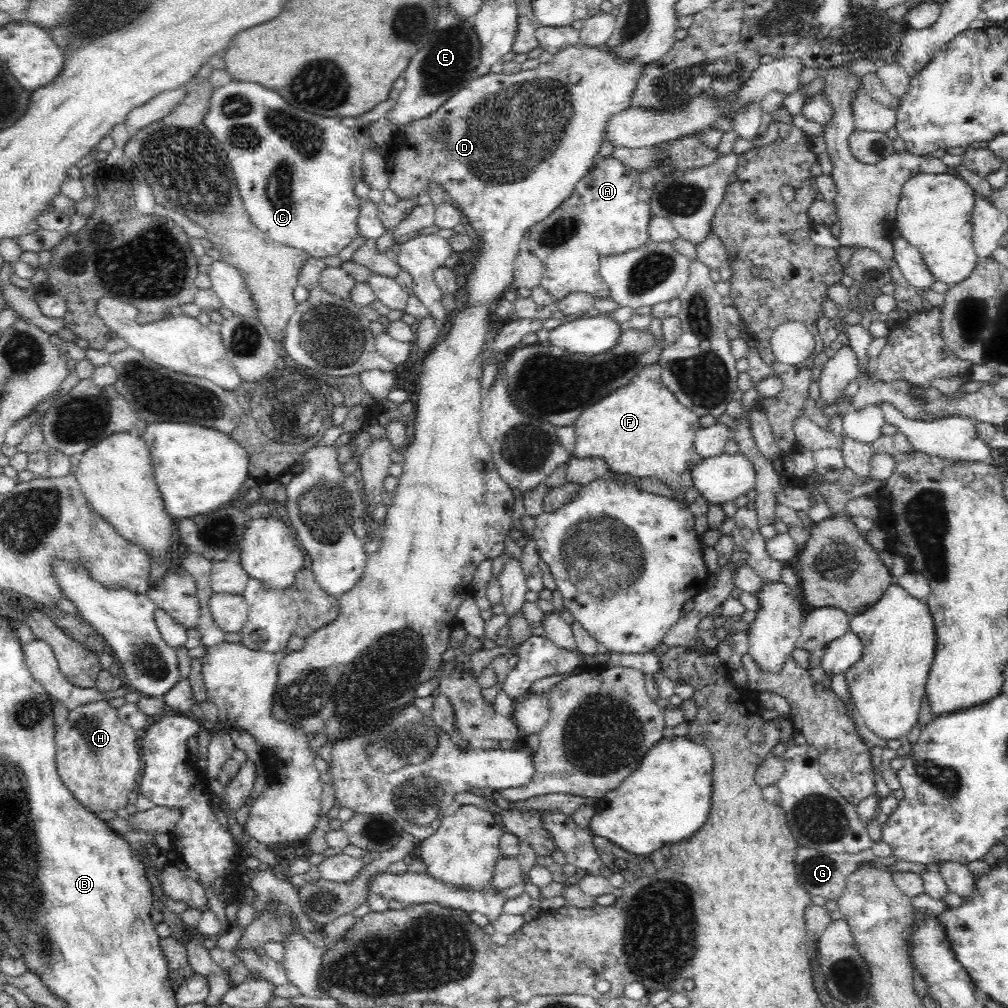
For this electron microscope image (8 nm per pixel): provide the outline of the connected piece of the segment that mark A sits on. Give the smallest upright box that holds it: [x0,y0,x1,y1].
[528,156,653,300]

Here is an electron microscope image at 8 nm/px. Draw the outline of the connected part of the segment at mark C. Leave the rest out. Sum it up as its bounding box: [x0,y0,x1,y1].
[203,80,365,259]

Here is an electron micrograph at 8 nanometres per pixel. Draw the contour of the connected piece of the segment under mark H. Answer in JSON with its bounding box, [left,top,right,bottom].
[55,701,140,813]

